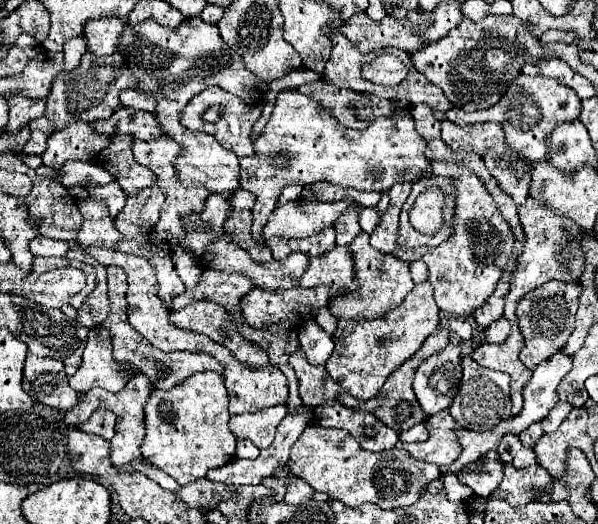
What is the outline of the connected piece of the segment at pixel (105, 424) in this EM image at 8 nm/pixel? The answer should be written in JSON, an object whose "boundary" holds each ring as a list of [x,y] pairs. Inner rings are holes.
{"boundary":[[[96,409],[86,423],[78,425],[78,429],[82,429],[84,433],[98,435],[98,437],[108,441],[114,435],[114,423],[116,423],[116,415],[114,413],[104,411],[104,409]]]}

